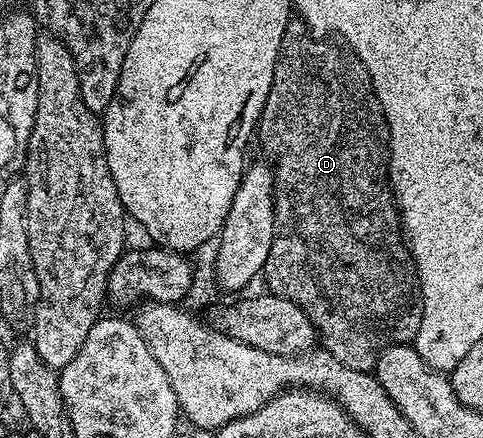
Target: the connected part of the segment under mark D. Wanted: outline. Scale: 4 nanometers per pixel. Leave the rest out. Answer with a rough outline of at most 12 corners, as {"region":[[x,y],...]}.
{"region":[[283,40],[261,279],[374,372],[421,325],[367,71]]}

